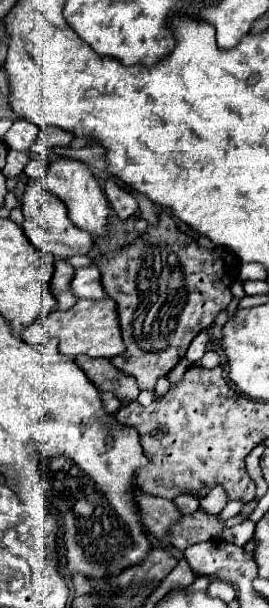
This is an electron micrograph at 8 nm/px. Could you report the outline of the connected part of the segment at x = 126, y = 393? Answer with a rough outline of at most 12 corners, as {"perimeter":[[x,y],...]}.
{"perimeter":[[75,357],[99,391],[113,391],[123,403],[137,399],[137,381],[109,359]]}

